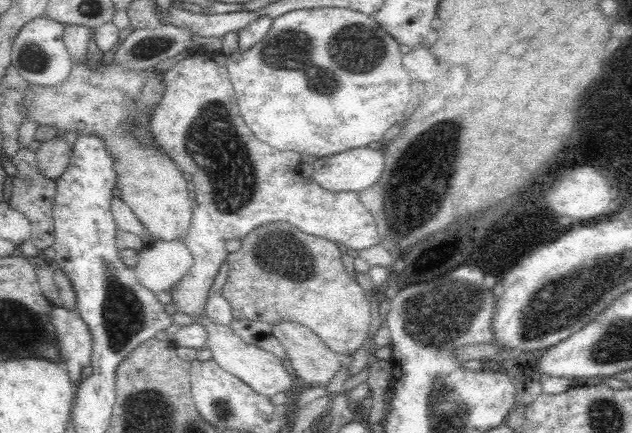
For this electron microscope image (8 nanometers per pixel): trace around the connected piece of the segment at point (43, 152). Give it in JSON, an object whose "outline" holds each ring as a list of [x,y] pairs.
{"outline":[[[52,137],[52,139],[44,141],[42,147],[36,151],[40,173],[58,181],[62,177],[62,173],[66,173],[66,169],[70,167],[72,153],[74,153],[74,147],[64,137]]]}

